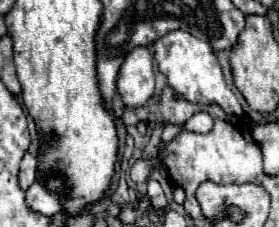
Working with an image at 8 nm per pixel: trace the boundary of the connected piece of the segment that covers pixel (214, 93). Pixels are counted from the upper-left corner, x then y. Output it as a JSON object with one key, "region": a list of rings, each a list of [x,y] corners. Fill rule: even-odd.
{"region":[[[171,31],[163,37],[159,37],[153,45],[153,59],[157,61],[159,73],[167,77],[167,85],[175,91],[177,97],[189,101],[189,103],[215,103],[229,115],[243,115],[243,109],[231,89],[227,89],[221,65],[217,61],[217,55],[209,45],[197,37],[193,37],[187,31]]]}

